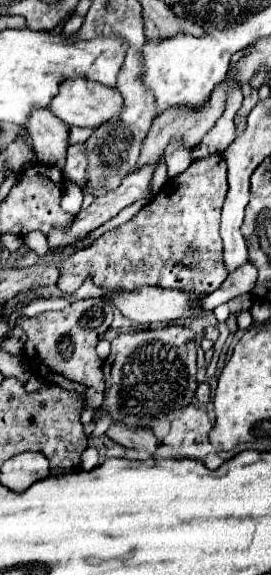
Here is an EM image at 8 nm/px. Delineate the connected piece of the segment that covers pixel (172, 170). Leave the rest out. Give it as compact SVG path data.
M173 140L173 142L169 142L169 146L165 148L163 160L167 162L167 174L169 174L169 178L179 176L179 174L185 172L187 166L193 162L193 158L191 158L191 148L185 150L183 140Z

